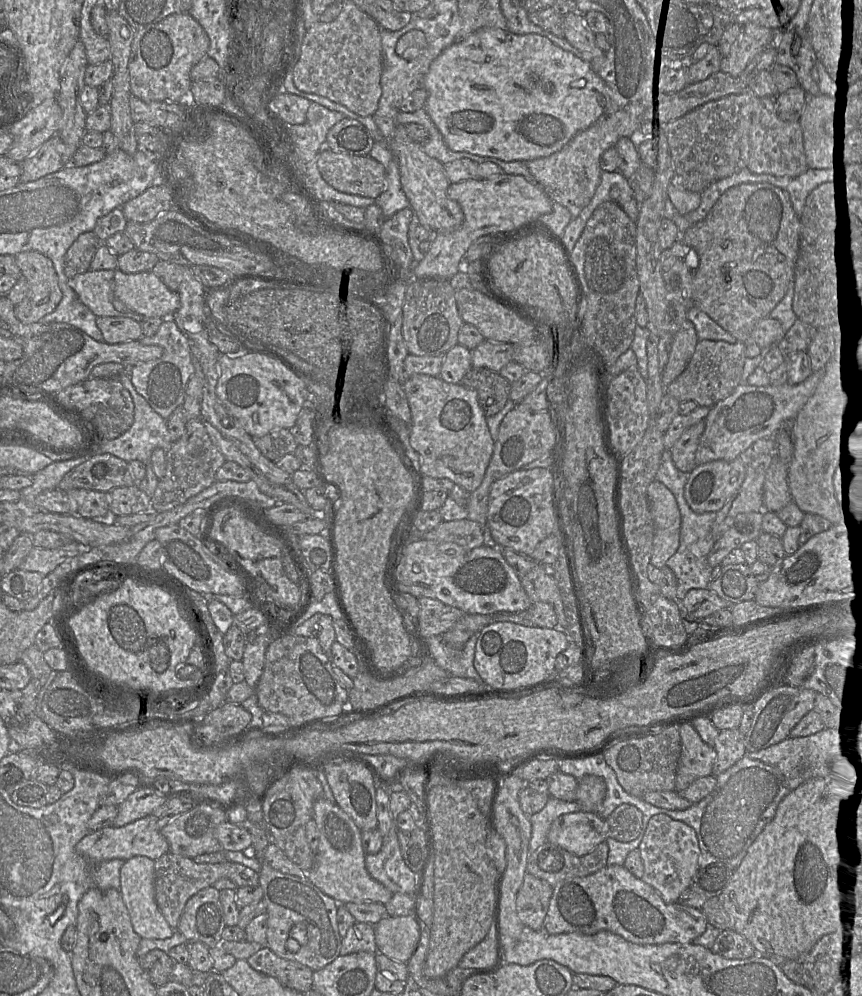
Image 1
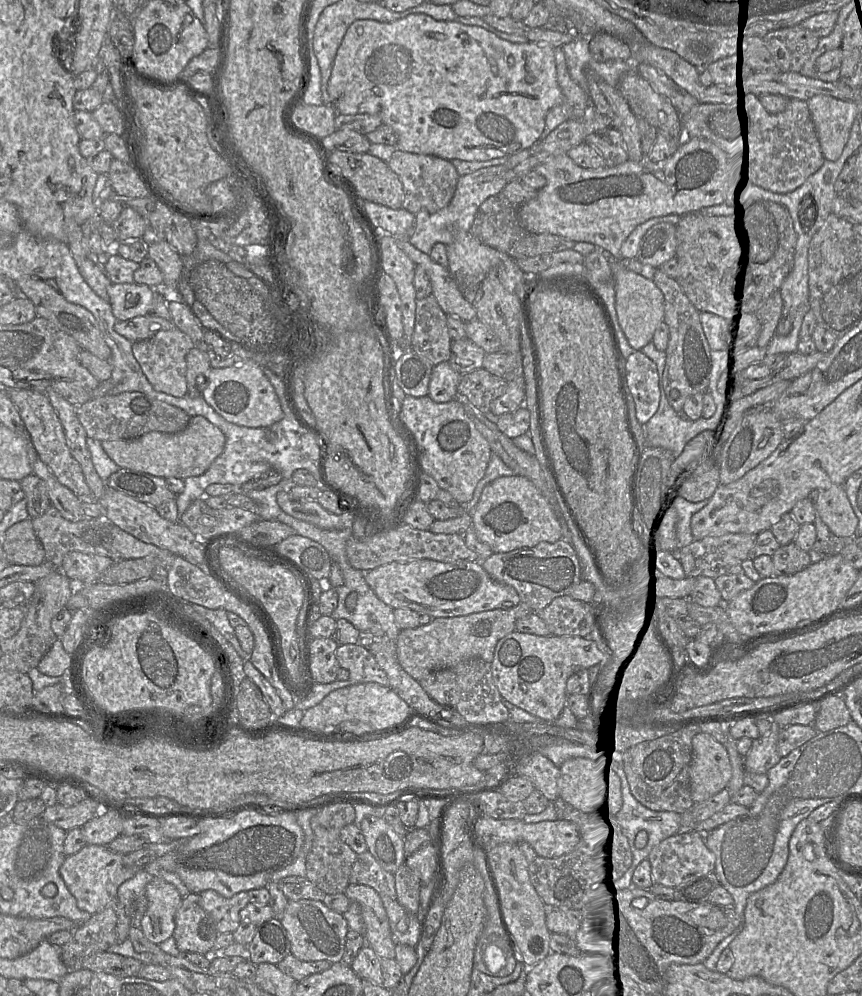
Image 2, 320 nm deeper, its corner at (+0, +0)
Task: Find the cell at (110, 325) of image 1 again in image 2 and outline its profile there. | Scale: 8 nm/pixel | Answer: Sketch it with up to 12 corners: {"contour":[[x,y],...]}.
{"contour":[[152,315],[118,320],[115,331],[131,342],[173,327]]}

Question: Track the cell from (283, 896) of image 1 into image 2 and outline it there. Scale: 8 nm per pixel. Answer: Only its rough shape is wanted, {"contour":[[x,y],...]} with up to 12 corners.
{"contour":[[289,901],[291,954],[342,962],[349,931],[323,901]]}

